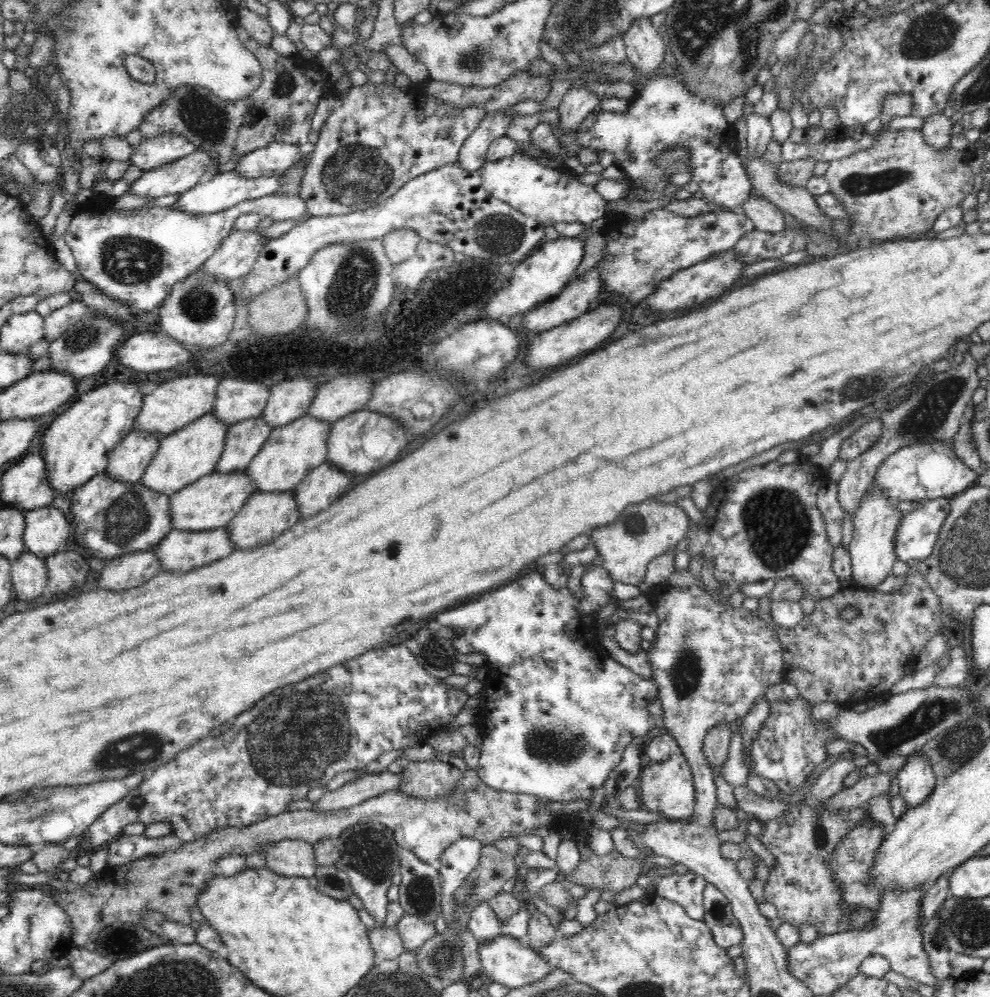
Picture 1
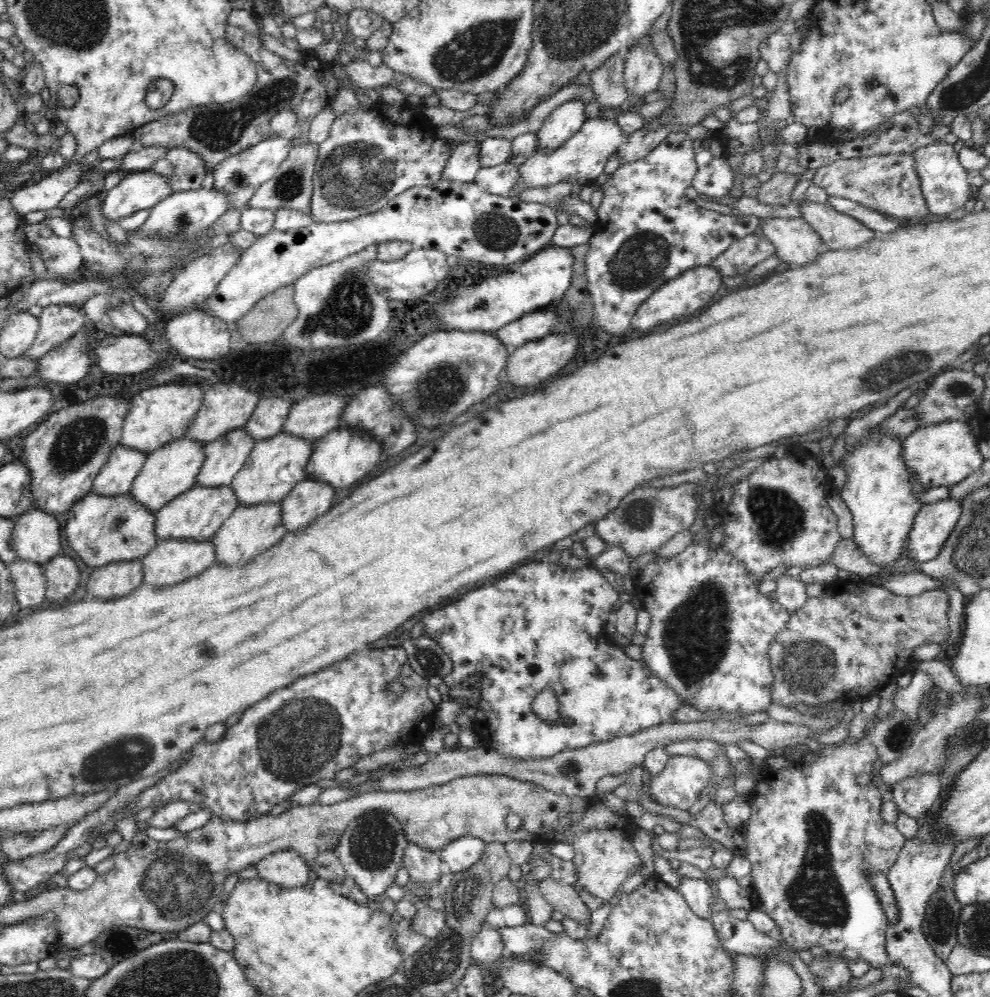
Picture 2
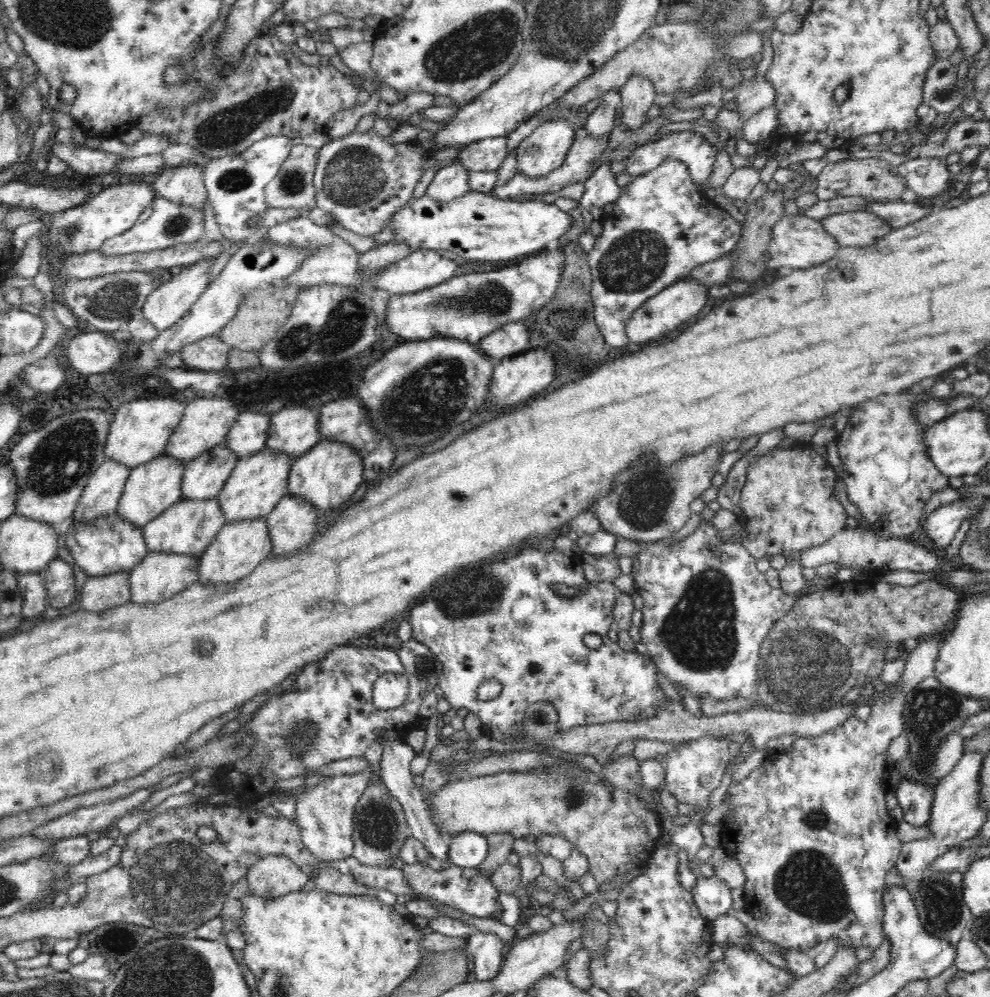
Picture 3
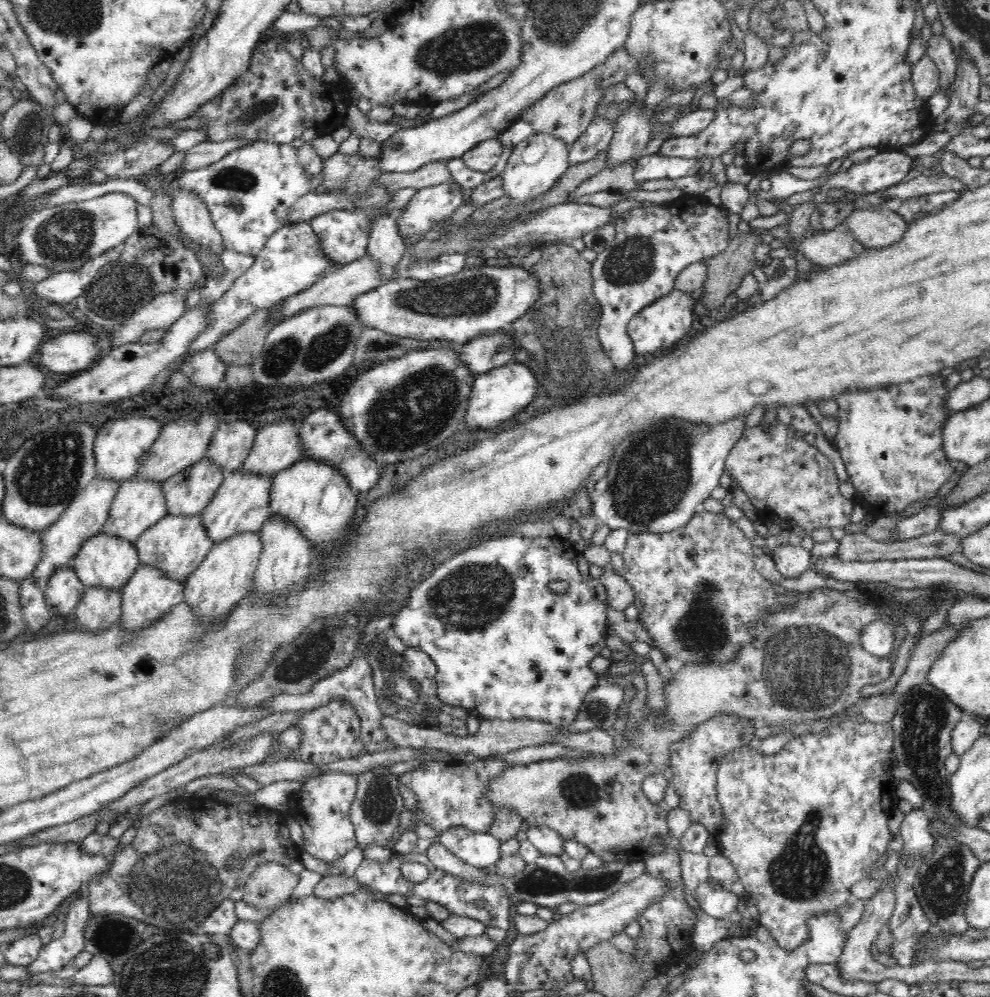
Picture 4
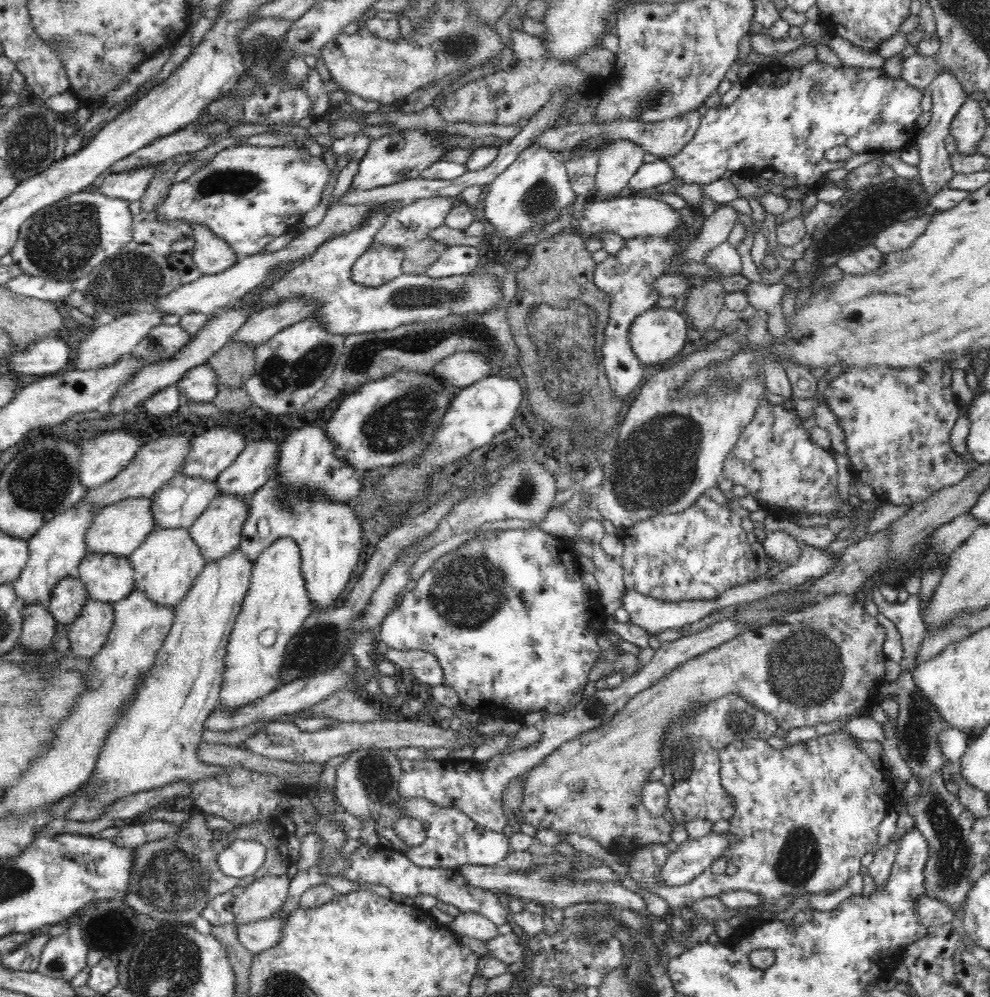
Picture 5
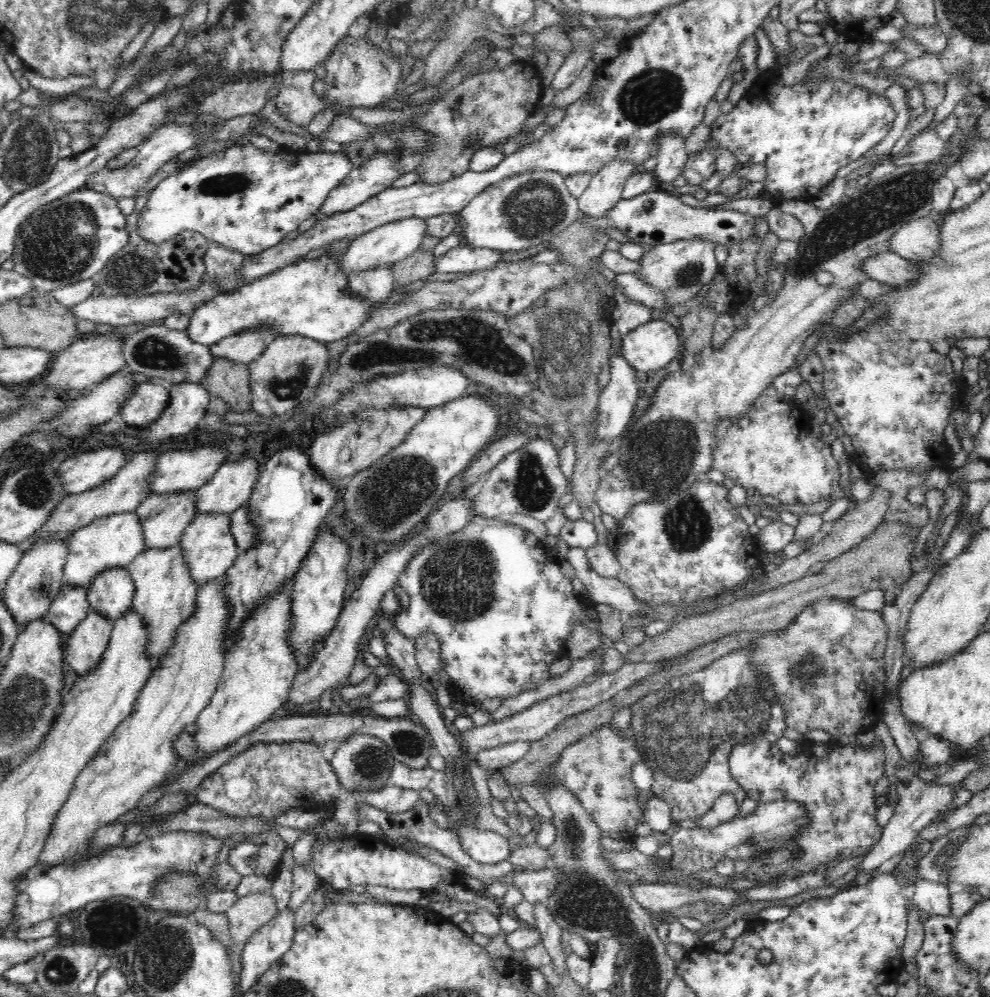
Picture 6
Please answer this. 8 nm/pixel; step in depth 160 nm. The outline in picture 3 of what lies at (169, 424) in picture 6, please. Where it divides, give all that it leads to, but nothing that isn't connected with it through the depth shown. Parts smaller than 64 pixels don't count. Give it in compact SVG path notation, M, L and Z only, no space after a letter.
M220 333L187 344L179 356L184 366L205 372L223 372L228 364L230 346L220 339Z

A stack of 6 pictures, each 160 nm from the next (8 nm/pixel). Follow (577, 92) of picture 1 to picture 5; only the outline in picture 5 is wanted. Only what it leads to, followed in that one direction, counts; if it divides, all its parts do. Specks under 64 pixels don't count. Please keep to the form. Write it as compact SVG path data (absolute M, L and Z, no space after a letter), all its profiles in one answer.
M532 143L529 148L526 148L516 158L514 164L510 165L504 172L501 172L490 184L488 184L488 188L489 191L487 192L487 197L485 198L485 218L490 225L498 230L495 235L490 236L497 236L501 240L502 238L506 238L506 240L515 240L516 238L521 237L526 231L531 230L533 227L538 227L540 230L542 230L546 225L550 224L550 222L560 218L562 214L564 214L565 208L568 205L572 205L576 198L574 189L571 187L565 162L563 162L563 159L561 156L559 156L558 152L543 148L540 143Z

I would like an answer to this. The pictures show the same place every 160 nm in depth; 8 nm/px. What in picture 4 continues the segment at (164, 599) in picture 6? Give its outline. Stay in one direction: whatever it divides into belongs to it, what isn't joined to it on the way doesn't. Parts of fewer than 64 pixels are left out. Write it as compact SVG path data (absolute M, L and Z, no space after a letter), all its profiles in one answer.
M168 513L135 540L135 547L138 549L141 564L159 568L173 580L186 582L188 576L196 572L196 568L204 562L204 557L210 552L213 543L202 523L202 513L192 516L176 516Z

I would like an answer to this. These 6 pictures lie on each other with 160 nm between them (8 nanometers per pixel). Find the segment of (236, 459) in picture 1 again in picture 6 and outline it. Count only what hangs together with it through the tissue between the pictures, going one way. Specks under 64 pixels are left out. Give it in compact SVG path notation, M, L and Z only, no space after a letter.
M196 491L152 493L142 501L142 504L135 511L138 513L138 519L140 519L142 531L144 531L144 543L146 543L144 549L168 548L180 542L185 528L193 521L196 515Z

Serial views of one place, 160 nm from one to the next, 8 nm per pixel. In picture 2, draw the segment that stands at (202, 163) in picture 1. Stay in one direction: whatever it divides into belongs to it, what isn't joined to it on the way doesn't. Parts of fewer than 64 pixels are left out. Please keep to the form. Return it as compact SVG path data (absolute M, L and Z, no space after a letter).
M152 170L135 171L131 175L123 178L117 186L113 187L102 195L102 213L105 218L112 222L119 222L122 218L128 217L138 210L152 208L164 198L172 194L172 187L168 183L168 178Z

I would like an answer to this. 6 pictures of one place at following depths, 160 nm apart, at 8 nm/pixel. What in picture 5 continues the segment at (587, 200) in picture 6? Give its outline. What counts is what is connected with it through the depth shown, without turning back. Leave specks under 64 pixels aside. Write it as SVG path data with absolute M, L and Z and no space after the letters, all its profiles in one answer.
M630 139L608 143L595 176L597 194L626 194L630 178L645 164L644 156L644 150Z

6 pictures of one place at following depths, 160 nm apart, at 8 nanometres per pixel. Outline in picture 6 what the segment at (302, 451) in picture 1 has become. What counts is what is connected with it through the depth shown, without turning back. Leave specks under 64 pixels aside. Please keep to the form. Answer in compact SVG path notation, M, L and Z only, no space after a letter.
M216 512L195 515L181 536L179 543L182 547L182 553L184 553L184 558L190 567L192 579L199 588L206 586L208 582L212 582L220 576L224 576L237 560L236 556L239 552L234 535L230 531L230 516L230 513Z

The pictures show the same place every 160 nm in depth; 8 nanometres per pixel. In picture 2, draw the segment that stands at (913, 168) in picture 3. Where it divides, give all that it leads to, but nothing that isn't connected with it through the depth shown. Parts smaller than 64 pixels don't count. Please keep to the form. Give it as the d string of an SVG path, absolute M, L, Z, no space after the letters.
M944 138L936 139L928 146L922 146L914 153L916 171L920 175L922 195L928 203L931 217L944 219L959 208L964 208L966 202L973 197L974 189L970 185L970 176L959 162L959 154L954 150L953 144L946 143Z

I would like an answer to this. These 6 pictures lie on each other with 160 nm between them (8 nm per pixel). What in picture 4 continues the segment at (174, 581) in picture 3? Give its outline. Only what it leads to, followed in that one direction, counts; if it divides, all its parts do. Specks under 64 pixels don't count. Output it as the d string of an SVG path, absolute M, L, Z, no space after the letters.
M140 564L136 572L128 584L122 587L122 605L121 605L121 618L120 625L123 626L129 634L132 632L140 632L144 628L148 628L149 624L155 623L157 618L164 616L164 613L170 612L176 604L184 602L184 587L185 582L180 580L173 580L169 578L159 568Z

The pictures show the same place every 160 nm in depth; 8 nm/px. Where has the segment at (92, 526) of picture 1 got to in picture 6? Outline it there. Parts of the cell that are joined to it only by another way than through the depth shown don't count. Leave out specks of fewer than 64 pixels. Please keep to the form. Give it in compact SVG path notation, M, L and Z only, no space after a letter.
M114 567L100 572L88 586L87 600L91 609L115 620L133 608L136 587L127 567Z

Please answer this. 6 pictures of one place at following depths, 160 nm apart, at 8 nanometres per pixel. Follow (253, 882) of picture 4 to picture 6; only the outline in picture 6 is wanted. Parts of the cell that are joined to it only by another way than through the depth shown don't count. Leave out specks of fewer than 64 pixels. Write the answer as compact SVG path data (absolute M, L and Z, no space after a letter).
M271 892L252 893L238 898L226 910L230 937L244 945L247 938L254 934L257 928L271 921L277 912L276 898Z

